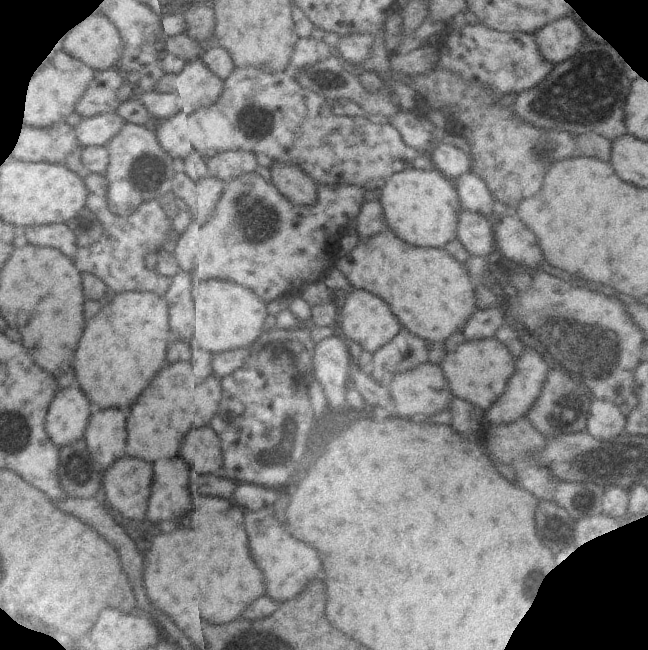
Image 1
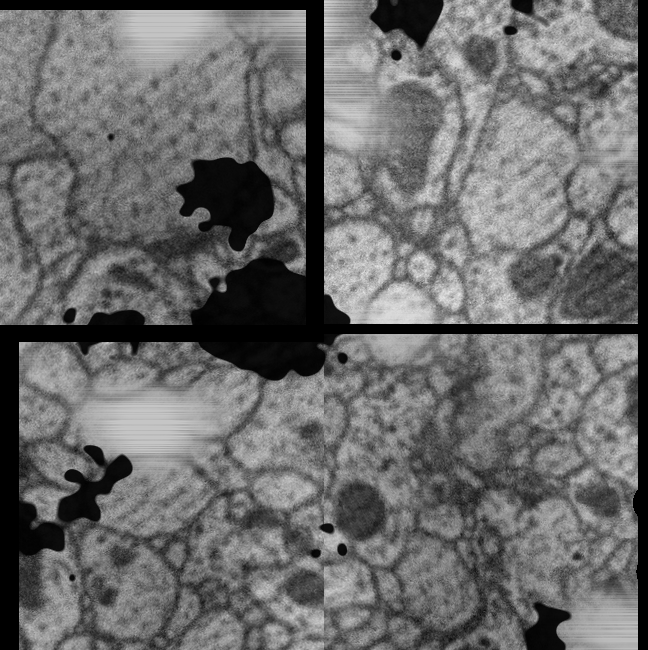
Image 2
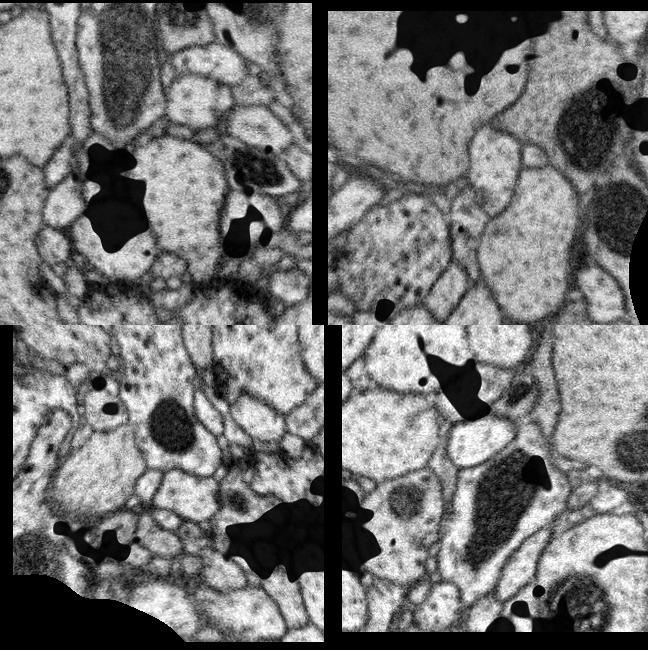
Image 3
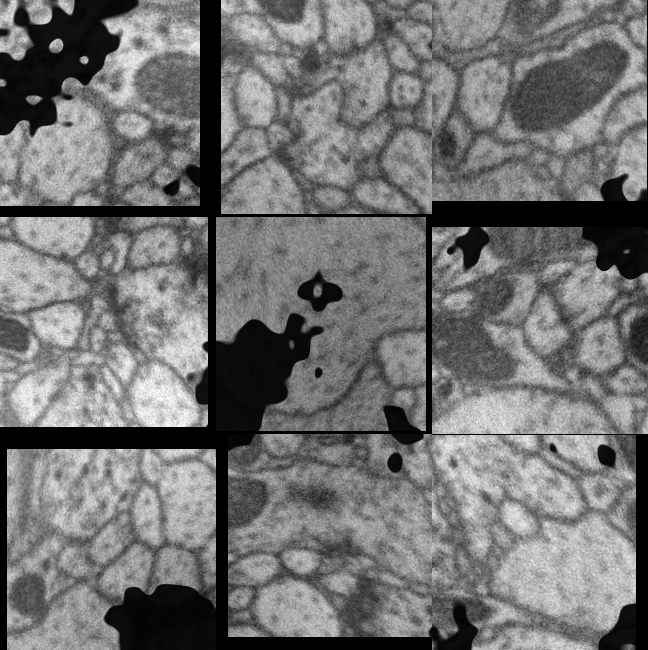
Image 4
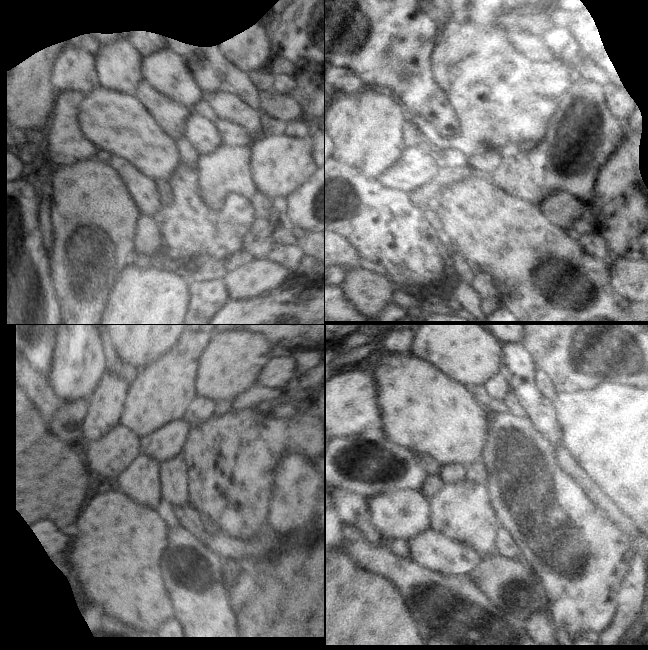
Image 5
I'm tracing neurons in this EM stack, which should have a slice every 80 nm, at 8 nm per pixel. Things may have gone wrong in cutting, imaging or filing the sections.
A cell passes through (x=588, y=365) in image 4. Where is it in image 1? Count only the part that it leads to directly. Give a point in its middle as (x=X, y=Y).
(x=423, y=389)

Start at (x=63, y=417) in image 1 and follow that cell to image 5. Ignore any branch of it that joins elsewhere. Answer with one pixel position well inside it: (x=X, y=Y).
(x=79, y=360)

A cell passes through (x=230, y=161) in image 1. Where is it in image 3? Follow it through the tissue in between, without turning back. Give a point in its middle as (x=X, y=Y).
(x=204, y=412)

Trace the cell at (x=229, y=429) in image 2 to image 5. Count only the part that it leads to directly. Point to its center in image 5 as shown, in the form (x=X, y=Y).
(x=229, y=362)

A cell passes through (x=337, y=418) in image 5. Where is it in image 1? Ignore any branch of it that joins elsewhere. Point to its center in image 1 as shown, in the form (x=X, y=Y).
(x=366, y=319)

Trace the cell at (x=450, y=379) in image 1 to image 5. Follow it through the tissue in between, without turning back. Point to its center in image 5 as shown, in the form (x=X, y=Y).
(x=464, y=510)

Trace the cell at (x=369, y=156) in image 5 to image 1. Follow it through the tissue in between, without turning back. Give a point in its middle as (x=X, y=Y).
(x=253, y=20)

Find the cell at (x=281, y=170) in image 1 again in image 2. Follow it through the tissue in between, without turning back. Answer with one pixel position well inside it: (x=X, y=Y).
(x=332, y=420)

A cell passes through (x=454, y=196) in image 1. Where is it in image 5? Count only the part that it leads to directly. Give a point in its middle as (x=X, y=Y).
(x=464, y=348)

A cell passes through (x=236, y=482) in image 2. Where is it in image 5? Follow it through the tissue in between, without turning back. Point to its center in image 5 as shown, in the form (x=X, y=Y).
(x=208, y=297)

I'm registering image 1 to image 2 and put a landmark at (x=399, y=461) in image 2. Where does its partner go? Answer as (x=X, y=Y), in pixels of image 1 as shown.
(x=320, y=122)

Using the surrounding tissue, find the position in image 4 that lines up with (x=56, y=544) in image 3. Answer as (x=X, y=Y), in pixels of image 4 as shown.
(x=147, y=103)

